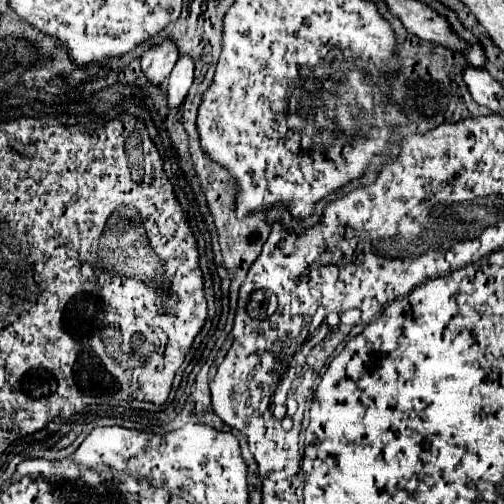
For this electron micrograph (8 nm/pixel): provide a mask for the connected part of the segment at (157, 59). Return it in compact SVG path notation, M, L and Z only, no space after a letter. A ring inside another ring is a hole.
M163 42L159 46L153 46L141 56L141 70L151 84L161 86L171 74L177 58L179 58L177 46L173 42Z

